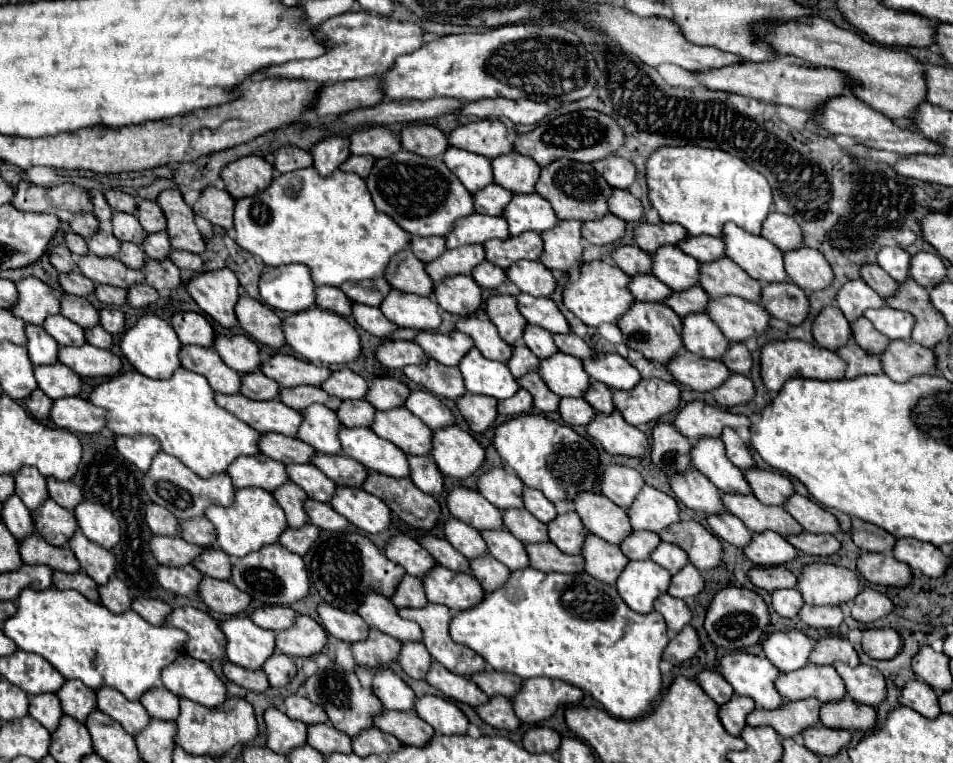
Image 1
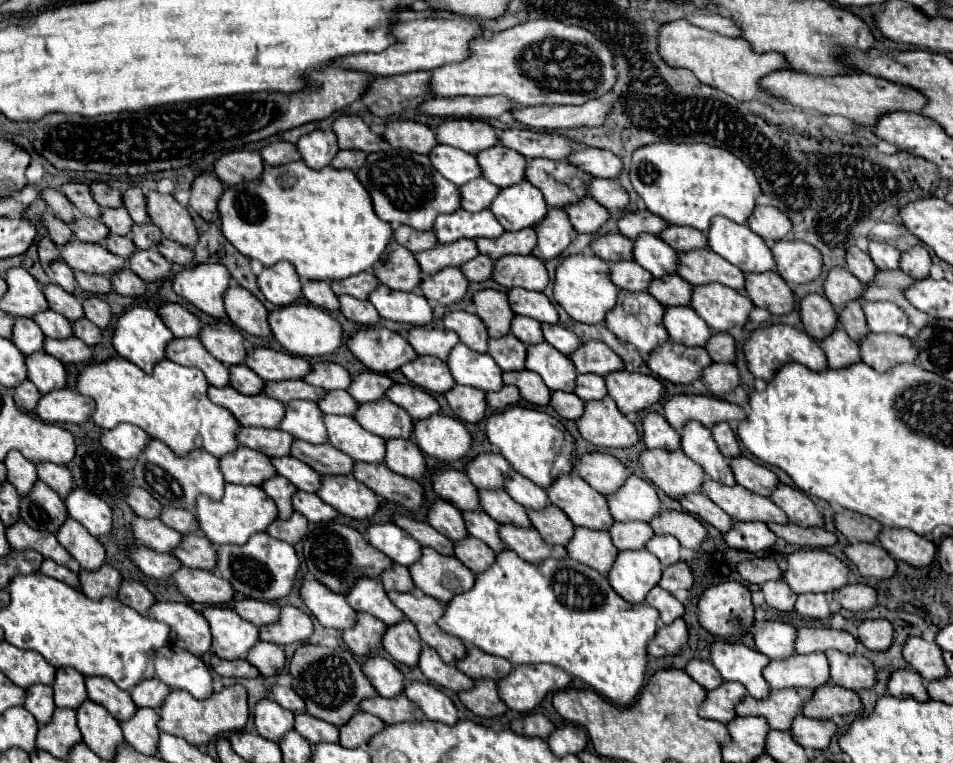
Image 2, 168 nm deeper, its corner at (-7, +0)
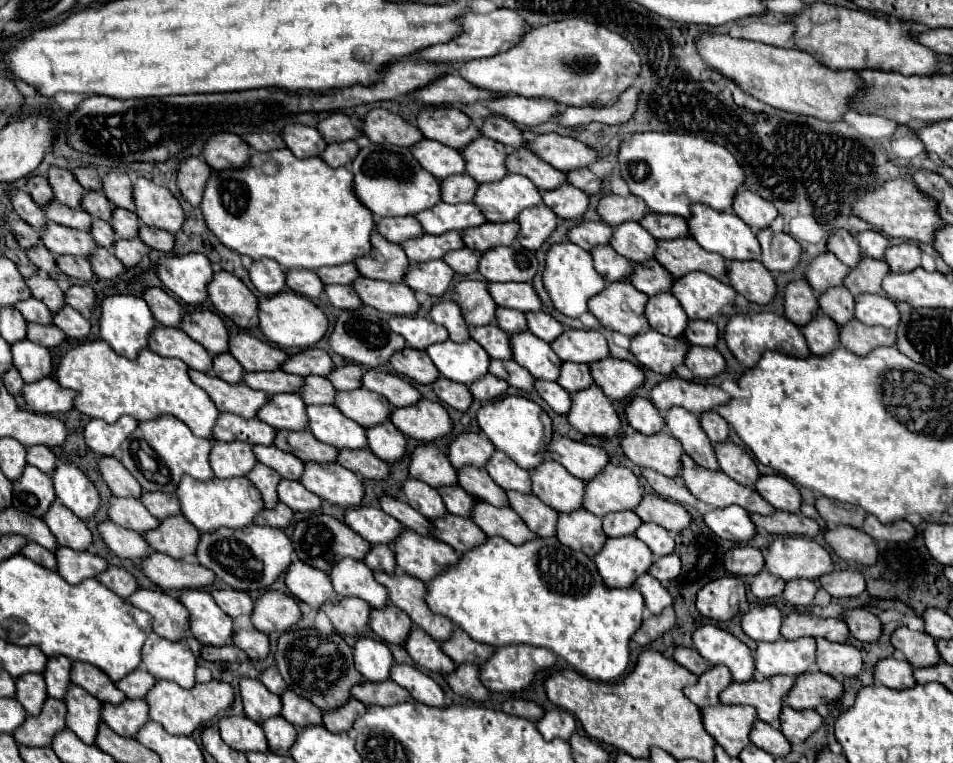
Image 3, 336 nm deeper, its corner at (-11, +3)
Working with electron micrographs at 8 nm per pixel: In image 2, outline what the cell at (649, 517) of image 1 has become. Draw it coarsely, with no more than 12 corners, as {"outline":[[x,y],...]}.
{"outline":[[630,474],[606,496],[614,520],[650,522],[660,512],[656,490]]}

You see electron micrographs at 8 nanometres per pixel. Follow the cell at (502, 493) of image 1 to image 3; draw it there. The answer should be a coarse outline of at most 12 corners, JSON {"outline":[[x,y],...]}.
{"outline":[[464,433],[448,459],[456,469],[482,469],[496,447],[488,437]]}

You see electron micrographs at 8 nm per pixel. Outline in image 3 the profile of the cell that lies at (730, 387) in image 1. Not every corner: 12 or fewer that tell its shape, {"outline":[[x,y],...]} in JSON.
{"outline":[[692,347],[686,367],[698,379],[726,369],[718,349]]}

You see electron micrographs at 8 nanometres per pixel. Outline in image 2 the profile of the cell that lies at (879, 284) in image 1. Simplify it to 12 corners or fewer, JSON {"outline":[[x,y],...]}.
{"outline":[[858,246],[846,248],[848,270],[862,284],[878,270]]}

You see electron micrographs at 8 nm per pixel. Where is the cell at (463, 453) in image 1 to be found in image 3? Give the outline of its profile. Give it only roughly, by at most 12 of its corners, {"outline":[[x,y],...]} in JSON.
{"outline":[[422,399],[394,409],[390,421],[432,443],[454,431],[440,403]]}

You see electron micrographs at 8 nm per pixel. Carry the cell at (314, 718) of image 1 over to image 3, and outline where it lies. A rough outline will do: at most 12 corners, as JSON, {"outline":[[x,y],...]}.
{"outline":[[274,667],[262,673],[260,681],[272,693],[288,691]]}

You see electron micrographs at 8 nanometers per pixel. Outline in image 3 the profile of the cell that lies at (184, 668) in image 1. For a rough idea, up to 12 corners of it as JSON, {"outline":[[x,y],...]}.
{"outline":[[150,633],[142,663],[156,679],[196,685],[198,661]]}

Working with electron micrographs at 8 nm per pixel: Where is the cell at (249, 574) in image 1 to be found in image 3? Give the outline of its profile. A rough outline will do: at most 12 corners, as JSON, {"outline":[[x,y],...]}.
{"outline":[[282,529],[200,537],[196,557],[232,589],[258,593],[294,553]]}

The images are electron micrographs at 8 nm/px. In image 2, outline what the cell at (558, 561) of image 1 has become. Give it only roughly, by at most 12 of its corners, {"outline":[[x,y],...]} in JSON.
{"outline":[[500,524],[500,540],[528,562],[564,558],[534,528]]}

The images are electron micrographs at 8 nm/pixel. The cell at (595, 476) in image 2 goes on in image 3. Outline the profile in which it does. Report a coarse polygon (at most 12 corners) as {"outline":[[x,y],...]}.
{"outline":[[554,439],[548,451],[574,477],[590,481],[610,463],[602,447]]}

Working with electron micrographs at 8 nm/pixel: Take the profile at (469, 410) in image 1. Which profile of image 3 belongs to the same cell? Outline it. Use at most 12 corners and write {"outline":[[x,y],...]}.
{"outline":[[440,377],[434,393],[450,407],[468,411],[474,397],[462,383]]}

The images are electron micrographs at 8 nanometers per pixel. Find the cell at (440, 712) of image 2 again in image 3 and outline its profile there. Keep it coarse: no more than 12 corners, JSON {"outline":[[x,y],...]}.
{"outline":[[394,665],[390,679],[416,701],[446,707],[442,687],[416,667]]}

